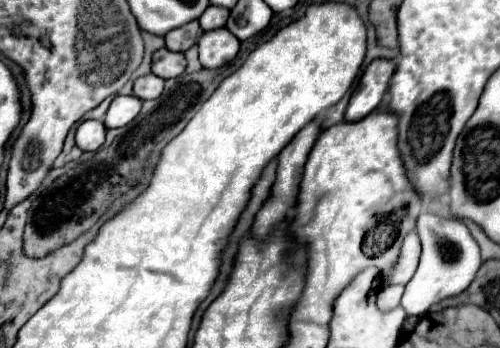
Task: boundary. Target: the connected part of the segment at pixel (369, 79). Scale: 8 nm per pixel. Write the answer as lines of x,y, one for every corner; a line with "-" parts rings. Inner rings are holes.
374,59
368,65
358,87
352,93
350,105
346,109
346,121
358,121
380,105
384,93
388,91
388,83
394,75
394,69
396,63
390,59

